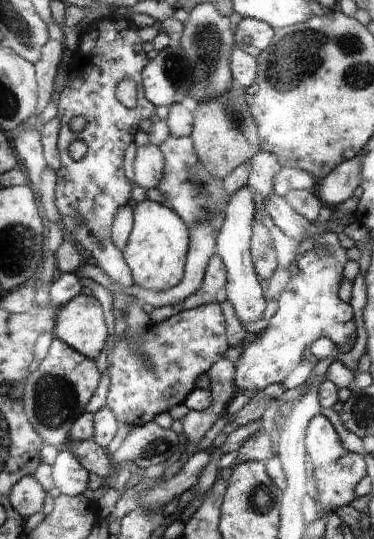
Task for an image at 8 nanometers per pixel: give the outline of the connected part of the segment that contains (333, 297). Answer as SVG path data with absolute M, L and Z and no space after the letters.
M330 232L330 255L320 257L318 245L314 242L312 249L297 253L288 265L290 283L278 297L276 314L269 319L271 323L266 329L246 342L243 353L235 362L234 383L237 392L257 395L272 383L286 383L286 379L290 379L290 375L294 375L294 371L306 363L306 359L314 358L310 355L310 345L322 335L338 346L339 353L350 353L354 347L357 333L353 309L340 299L340 285L349 260L338 235Z

